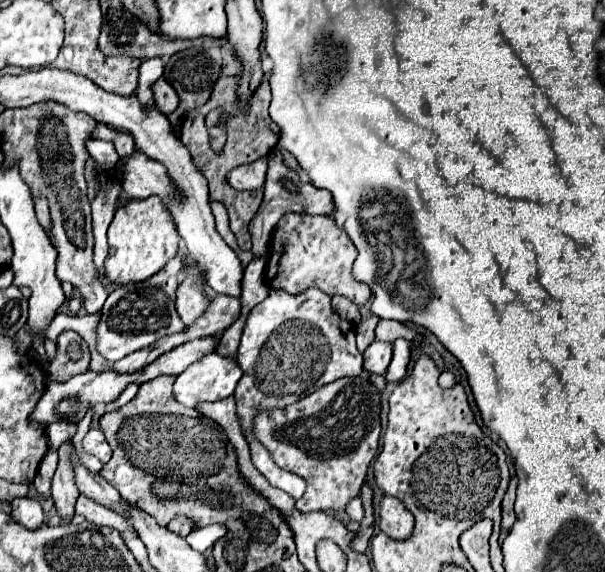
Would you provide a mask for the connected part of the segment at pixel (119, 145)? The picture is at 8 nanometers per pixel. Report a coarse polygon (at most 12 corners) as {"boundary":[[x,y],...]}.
{"boundary":[[101,126],[101,140],[115,144],[119,156],[135,152],[135,140],[123,130]]}

